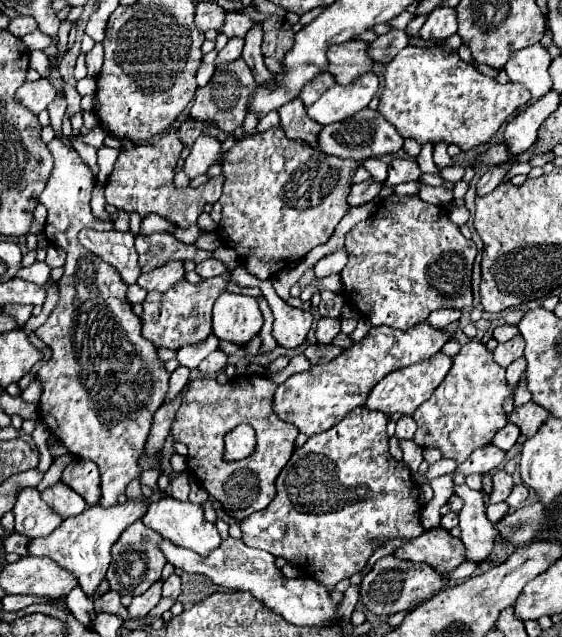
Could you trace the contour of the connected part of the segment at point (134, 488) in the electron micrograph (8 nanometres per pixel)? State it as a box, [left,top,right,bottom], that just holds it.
[126,479,152,506]

